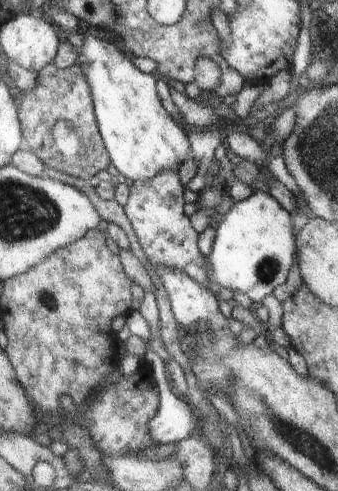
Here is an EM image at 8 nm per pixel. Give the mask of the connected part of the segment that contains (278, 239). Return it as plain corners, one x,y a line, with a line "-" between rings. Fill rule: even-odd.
254,191
247,199
237,202
226,213
218,228
210,252
210,280
212,284
228,295
240,292
252,302
260,302
274,292
279,284
284,284
294,260
298,259
298,244
294,234
294,222
290,212
272,195
263,191

